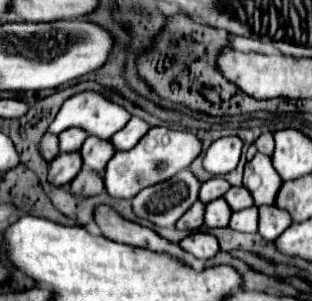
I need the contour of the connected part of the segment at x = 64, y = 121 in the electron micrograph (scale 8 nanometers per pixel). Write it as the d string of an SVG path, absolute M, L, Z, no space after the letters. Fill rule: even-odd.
M87 90L71 96L61 106L57 118L49 126L49 132L61 134L65 128L79 126L93 136L109 140L129 120L131 120L131 114L123 106L111 102L99 92Z

